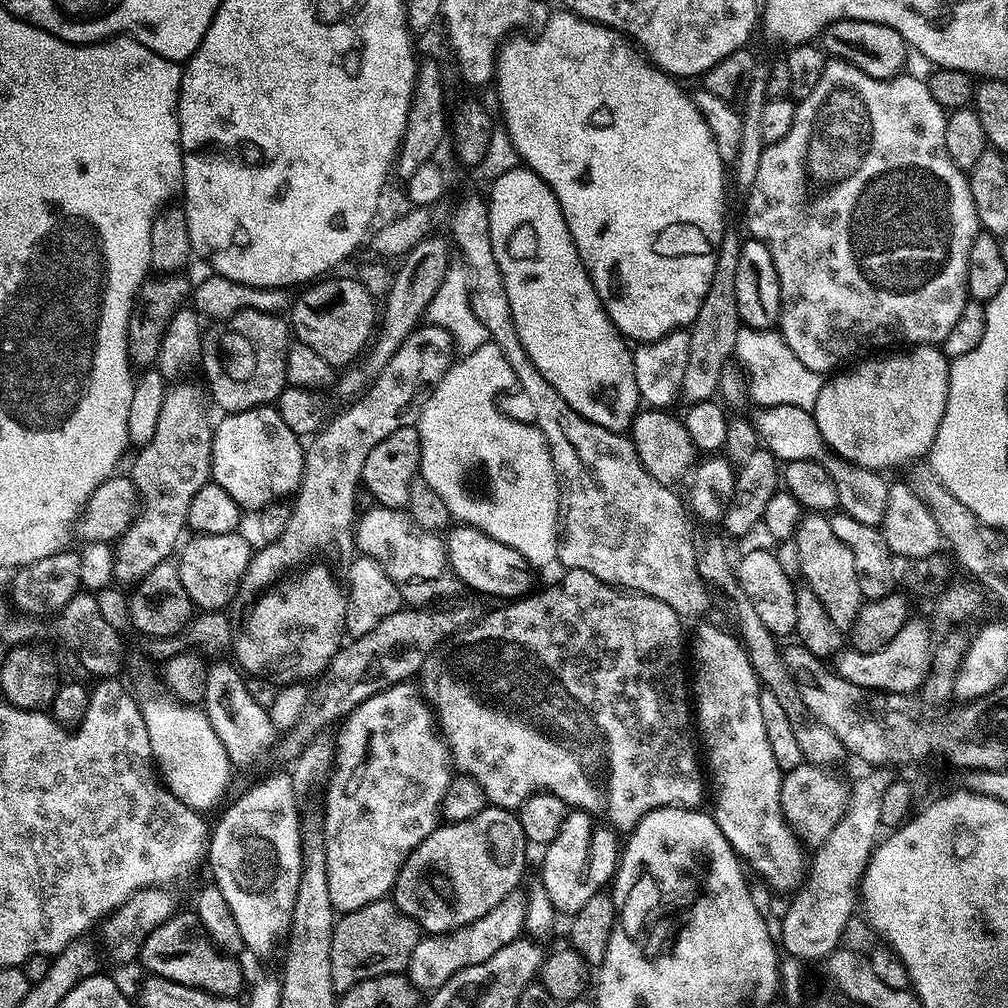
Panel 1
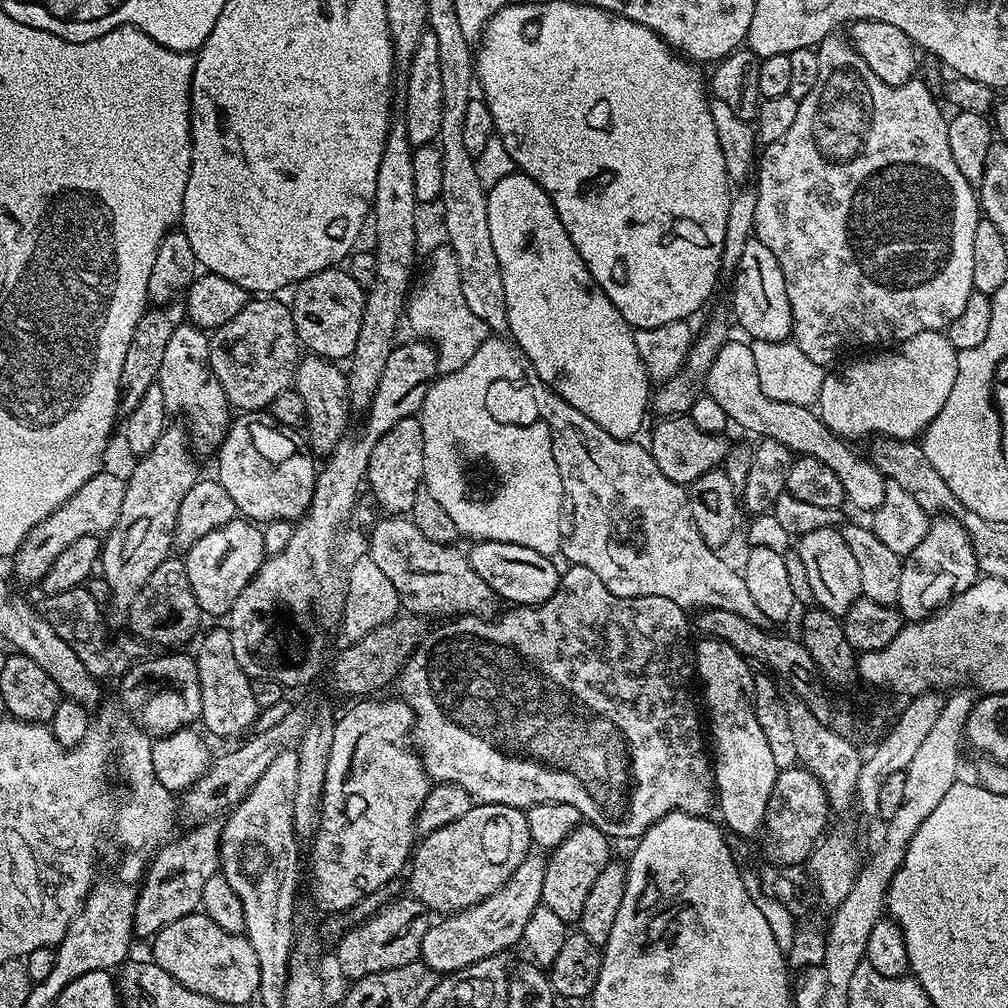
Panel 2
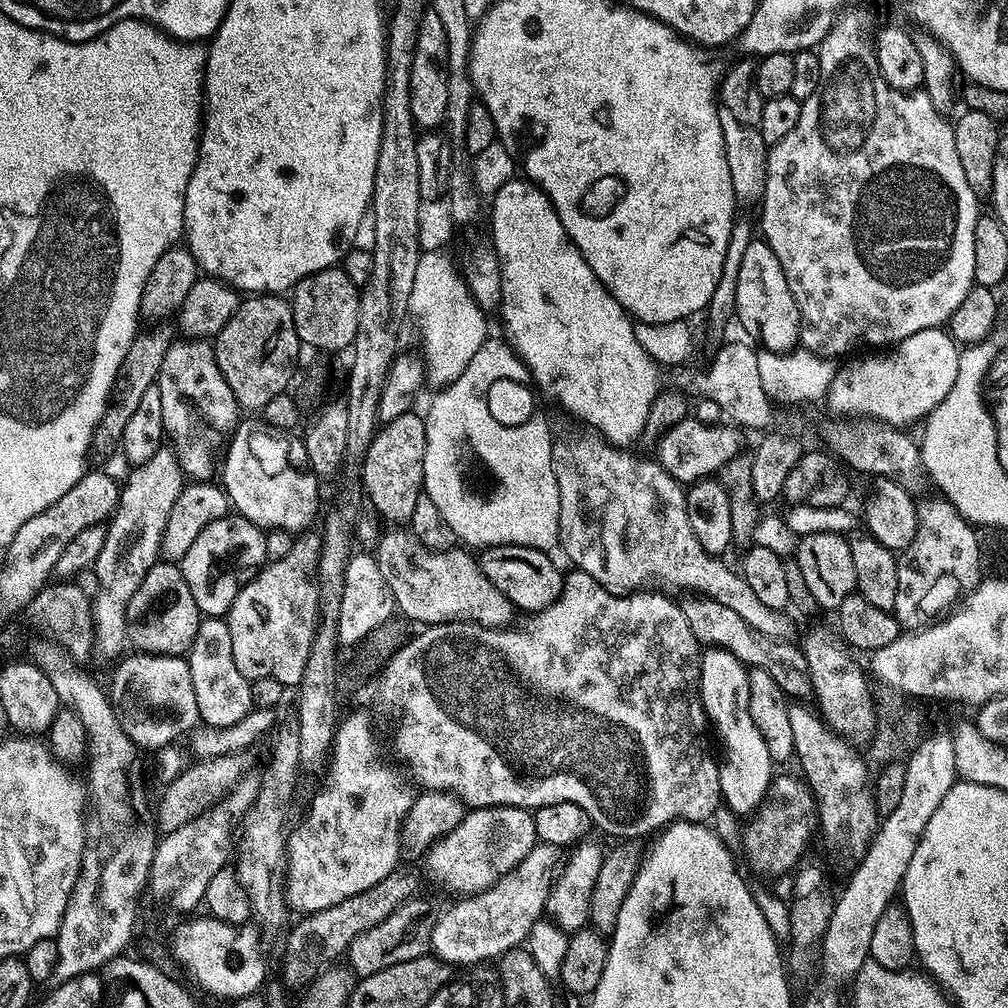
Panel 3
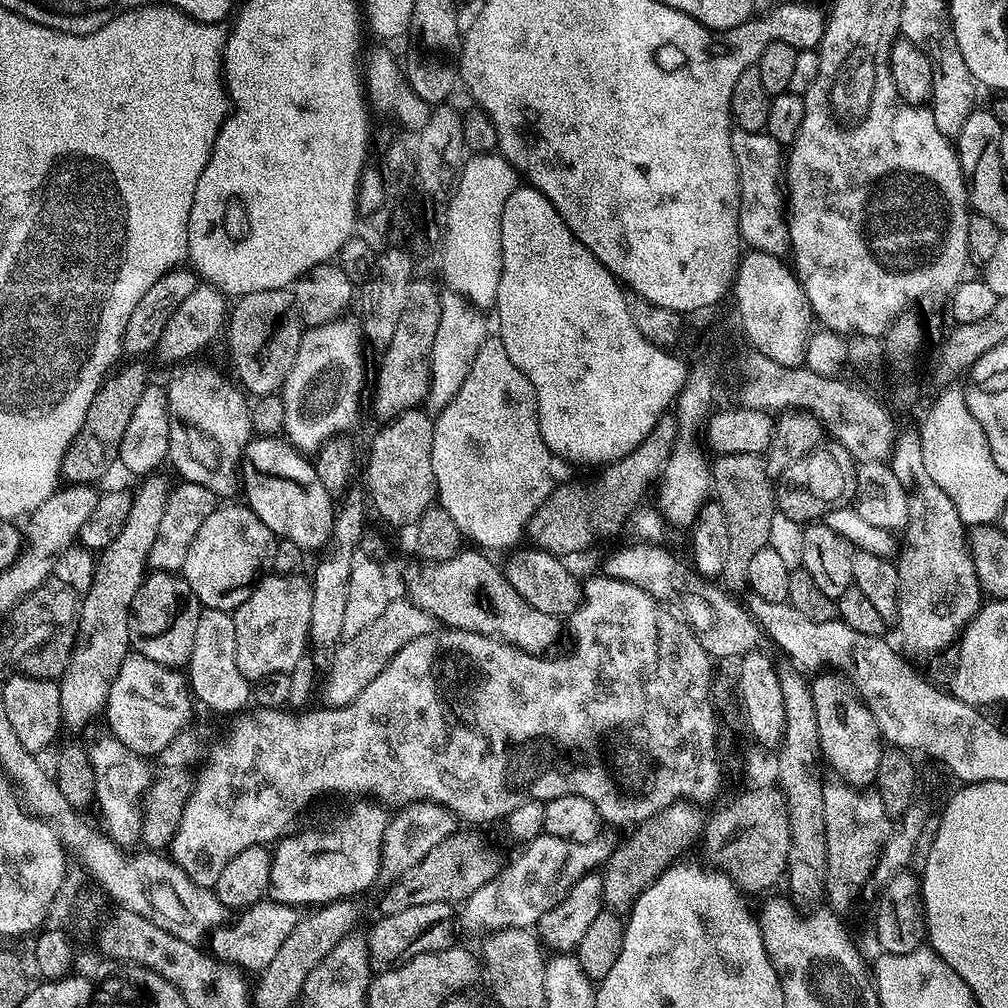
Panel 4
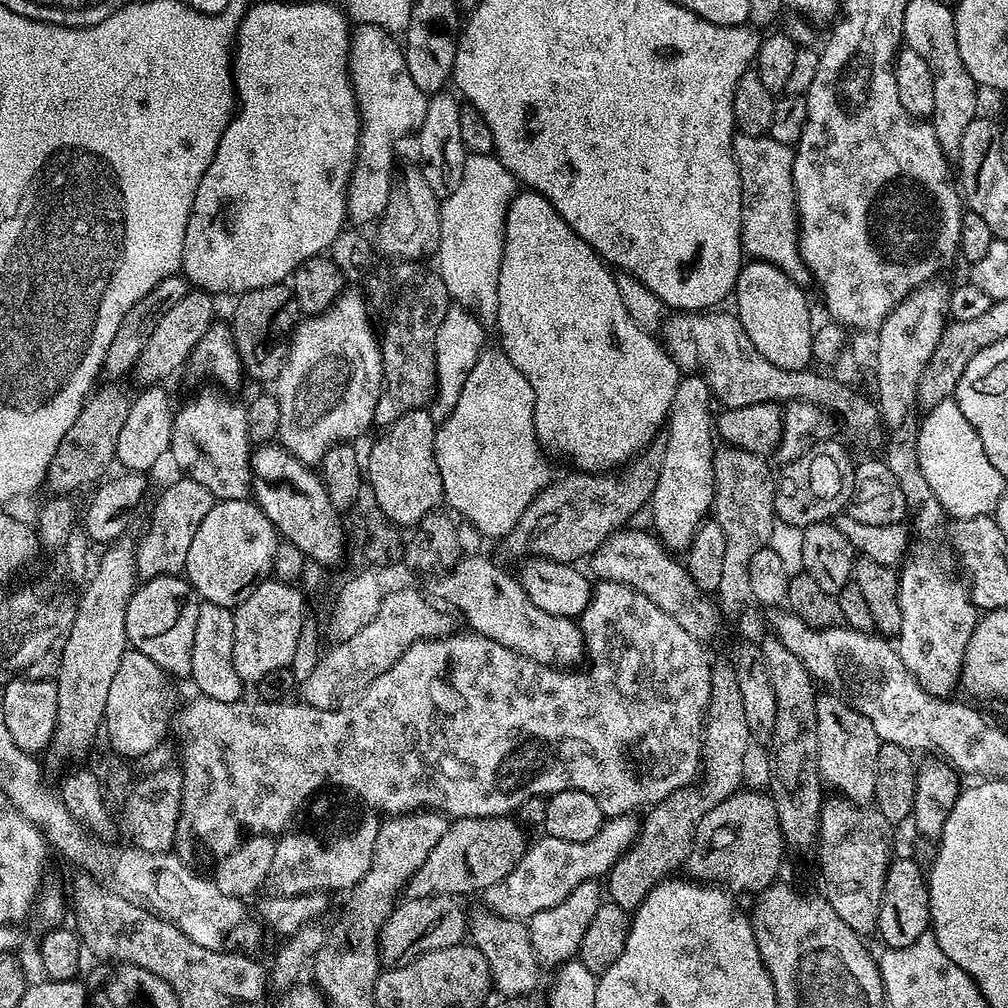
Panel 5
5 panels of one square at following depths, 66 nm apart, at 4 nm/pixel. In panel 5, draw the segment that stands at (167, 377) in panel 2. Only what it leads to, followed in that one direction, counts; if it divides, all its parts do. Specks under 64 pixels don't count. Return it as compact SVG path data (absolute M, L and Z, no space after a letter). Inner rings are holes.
M204 386L197 396L192 396L184 405L175 409L172 417L172 447L170 449L171 459L176 459L176 464L180 468L184 468L183 475L187 479L198 482L202 486L206 486L206 490L210 490L210 494L216 500L247 500L250 496L250 489L252 487L252 466L250 463L250 448L248 452L248 444L250 445L250 425L248 423L248 410L247 407L242 403L239 404L236 400L231 400L231 395L225 394L223 391L217 390L212 386Z

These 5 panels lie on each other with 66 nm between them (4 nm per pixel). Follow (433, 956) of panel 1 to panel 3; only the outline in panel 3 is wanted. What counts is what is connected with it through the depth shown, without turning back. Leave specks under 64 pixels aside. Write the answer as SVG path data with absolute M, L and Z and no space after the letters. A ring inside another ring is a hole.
M538 842L530 854L526 854L526 858L514 866L514 870L491 884L485 892L457 899L460 901L453 908L446 909L433 923L430 948L436 959L445 960L453 966L480 966L495 961L511 948L523 945L530 930L545 915L548 895L561 869L562 849Z

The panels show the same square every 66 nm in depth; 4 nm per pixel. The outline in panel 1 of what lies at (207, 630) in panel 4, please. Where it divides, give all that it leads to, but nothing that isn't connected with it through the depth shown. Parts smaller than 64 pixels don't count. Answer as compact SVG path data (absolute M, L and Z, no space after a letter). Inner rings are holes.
M235 663L207 665L204 673L204 699L202 709L208 716L210 726L218 739L225 747L226 754L231 763L246 764L254 759L263 748L268 747L272 742L272 736L277 735L276 727L270 722L268 710L258 706L244 685L245 677L241 669Z

